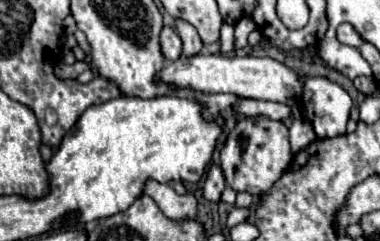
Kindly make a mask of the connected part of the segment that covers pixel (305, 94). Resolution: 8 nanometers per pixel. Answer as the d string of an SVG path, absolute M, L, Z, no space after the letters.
M300 75L300 81L304 83L302 89L302 113L306 117L306 121L310 121L314 133L318 139L332 139L332 137L340 137L346 133L346 123L350 117L350 109L352 109L352 99L350 95L338 85L332 83L326 77L310 77L310 75Z

